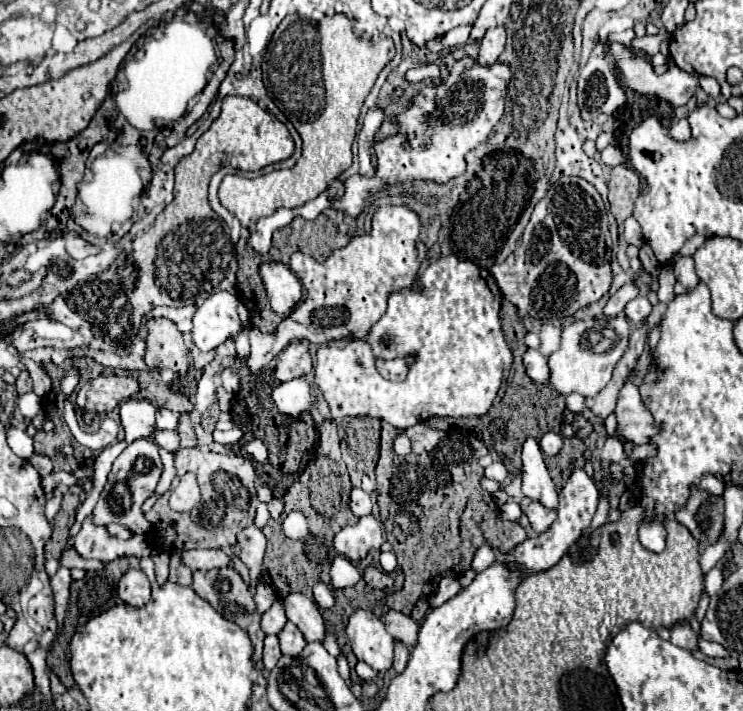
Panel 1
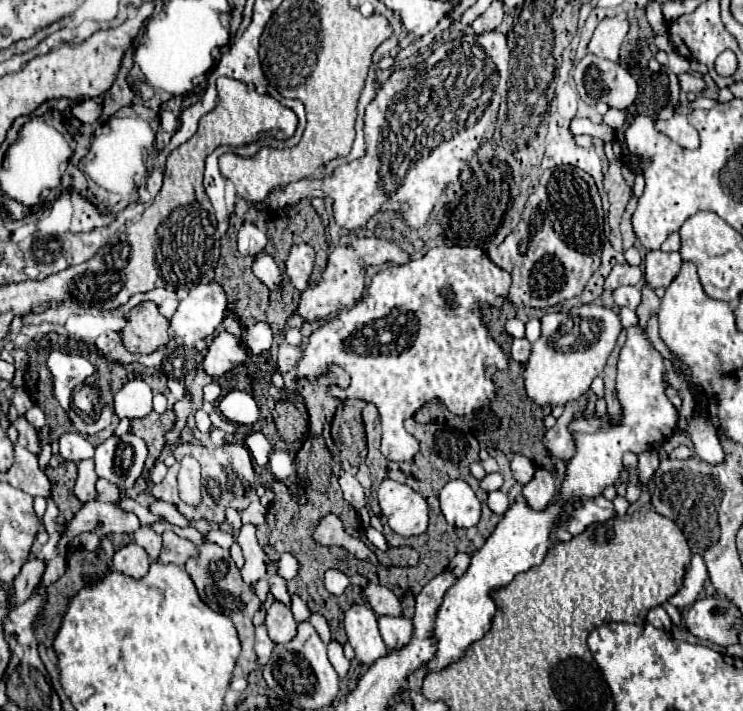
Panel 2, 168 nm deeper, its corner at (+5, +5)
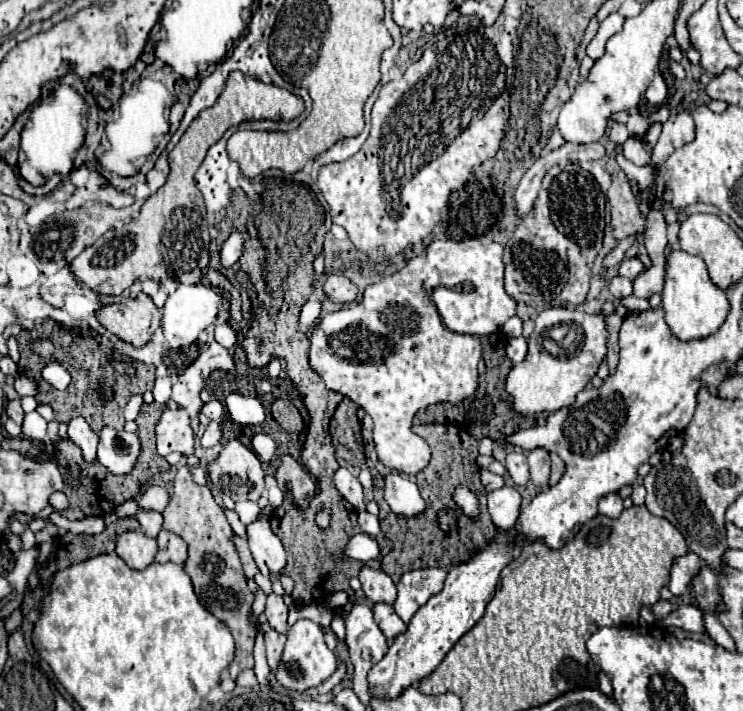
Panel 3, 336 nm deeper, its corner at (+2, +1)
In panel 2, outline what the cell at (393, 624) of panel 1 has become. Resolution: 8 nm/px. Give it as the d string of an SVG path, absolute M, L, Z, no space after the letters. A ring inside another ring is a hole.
M368 584L368 588L364 590L364 596L366 596L370 608L378 616L398 616L398 618L402 616L402 604L394 596L394 592L390 592L388 588L384 588L380 584Z

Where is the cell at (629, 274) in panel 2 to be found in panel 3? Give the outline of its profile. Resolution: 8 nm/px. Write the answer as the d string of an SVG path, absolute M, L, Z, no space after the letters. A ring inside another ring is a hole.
M629 258L629 260L623 260L621 262L621 268L619 268L619 274L629 278L629 280L635 280L639 276L639 272L643 272L645 266L639 258Z

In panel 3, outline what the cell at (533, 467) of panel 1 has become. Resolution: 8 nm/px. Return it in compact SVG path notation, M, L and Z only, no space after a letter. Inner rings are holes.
M509 452L507 454L507 472L511 474L511 478L517 486L527 484L527 480L529 480L527 456L523 452Z

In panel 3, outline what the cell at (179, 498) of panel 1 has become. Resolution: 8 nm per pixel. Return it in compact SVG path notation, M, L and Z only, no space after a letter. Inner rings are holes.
M181 466L175 474L173 482L173 498L169 506L163 510L165 524L163 528L179 534L189 544L189 558L185 560L185 570L193 580L195 594L199 602L217 616L233 634L235 638L235 658L229 664L231 678L237 678L241 670L253 668L253 642L255 642L255 628L249 620L249 610L253 604L253 592L247 588L247 578L233 544L233 530L215 502L209 486L197 486L191 478L187 466Z

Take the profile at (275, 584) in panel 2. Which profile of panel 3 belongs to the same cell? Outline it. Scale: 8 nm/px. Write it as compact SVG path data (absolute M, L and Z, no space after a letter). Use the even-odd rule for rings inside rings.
M265 514L247 524L247 544L261 574L277 578L281 574L281 568L285 568L285 550L281 540L273 534L269 518Z

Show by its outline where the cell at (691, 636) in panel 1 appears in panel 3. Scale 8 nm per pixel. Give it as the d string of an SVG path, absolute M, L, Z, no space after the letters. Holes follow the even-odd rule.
M687 552L685 556L679 556L673 560L671 576L669 576L669 590L671 594L679 596L691 588L693 576L701 570L701 558L695 552Z

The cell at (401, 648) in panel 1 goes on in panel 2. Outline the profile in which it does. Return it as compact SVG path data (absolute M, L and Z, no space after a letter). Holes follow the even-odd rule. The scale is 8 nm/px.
M382 616L378 618L380 624L380 634L384 638L384 644L388 652L404 648L414 634L412 618L392 618L392 616Z

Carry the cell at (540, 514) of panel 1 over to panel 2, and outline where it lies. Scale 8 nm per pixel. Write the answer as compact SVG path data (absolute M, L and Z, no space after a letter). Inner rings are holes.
M538 468L532 482L524 486L522 494L532 510L544 510L556 496L556 480L548 470Z

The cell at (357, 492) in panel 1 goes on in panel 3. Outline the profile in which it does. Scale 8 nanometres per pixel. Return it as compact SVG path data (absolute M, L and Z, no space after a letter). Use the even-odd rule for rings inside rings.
M337 468L335 476L333 476L333 484L347 502L351 502L357 510L365 510L363 486L359 484L355 474L351 474L347 468Z

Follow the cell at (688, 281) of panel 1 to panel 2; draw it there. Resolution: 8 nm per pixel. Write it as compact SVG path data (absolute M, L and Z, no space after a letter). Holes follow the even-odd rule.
M654 250L646 254L646 284L652 288L658 286L668 286L672 282L672 278L676 278L676 274L680 272L682 266L682 256L678 252L662 252L662 250Z

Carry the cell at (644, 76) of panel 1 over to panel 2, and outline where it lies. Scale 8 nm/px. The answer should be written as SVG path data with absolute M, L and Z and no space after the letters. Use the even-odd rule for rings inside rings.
M688 72L678 74L678 82L680 82L680 90L682 92L702 92L704 90L704 80L702 76L692 76Z

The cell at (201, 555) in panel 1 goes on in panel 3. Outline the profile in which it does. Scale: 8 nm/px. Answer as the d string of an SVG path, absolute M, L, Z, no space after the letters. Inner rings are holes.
M161 530L157 536L157 544L159 544L159 552L155 556L155 562L183 564L187 560L187 544L177 534Z

